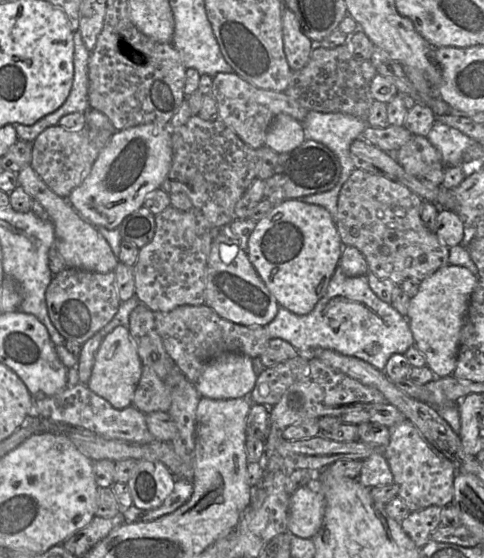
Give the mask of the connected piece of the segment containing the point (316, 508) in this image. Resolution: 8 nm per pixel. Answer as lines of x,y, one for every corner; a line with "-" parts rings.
307,485
299,487
289,500
287,531
301,538
312,538
321,528
325,501
321,492
311,490

